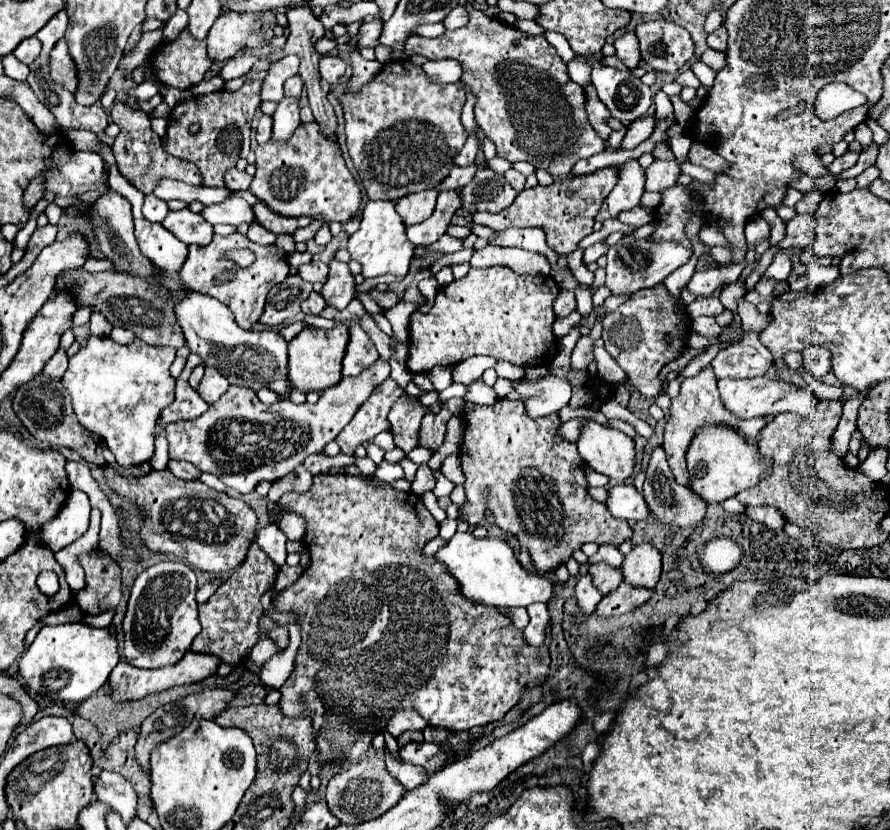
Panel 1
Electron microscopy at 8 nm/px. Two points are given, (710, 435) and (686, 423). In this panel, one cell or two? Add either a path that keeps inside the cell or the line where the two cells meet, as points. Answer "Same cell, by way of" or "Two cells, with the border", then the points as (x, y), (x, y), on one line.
Two cells, with the border (690, 488), (690, 476), (685, 464), (685, 456), (688, 445), (692, 442), (697, 428), (706, 425), (729, 425), (737, 429), (746, 439), (756, 441)

